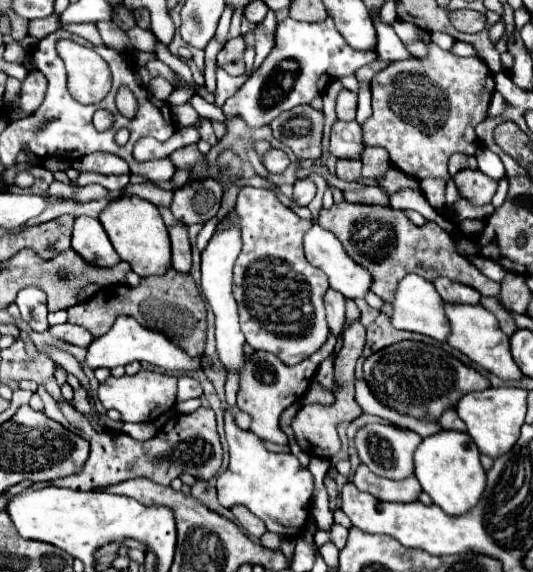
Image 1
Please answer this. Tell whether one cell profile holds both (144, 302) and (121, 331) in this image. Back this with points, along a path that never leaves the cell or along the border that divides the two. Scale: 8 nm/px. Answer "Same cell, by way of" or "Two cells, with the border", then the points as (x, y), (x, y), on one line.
Two cells, with the border (94, 338), (103, 336), (110, 330), (113, 321), (121, 315), (135, 318), (140, 326), (161, 332), (167, 338)

